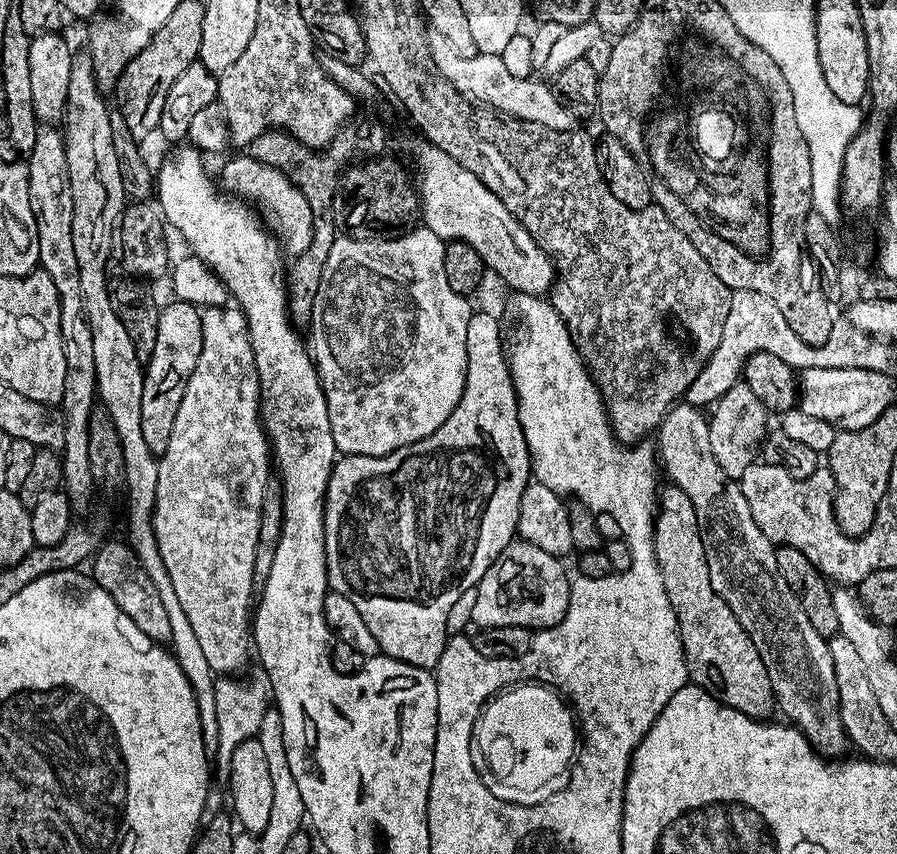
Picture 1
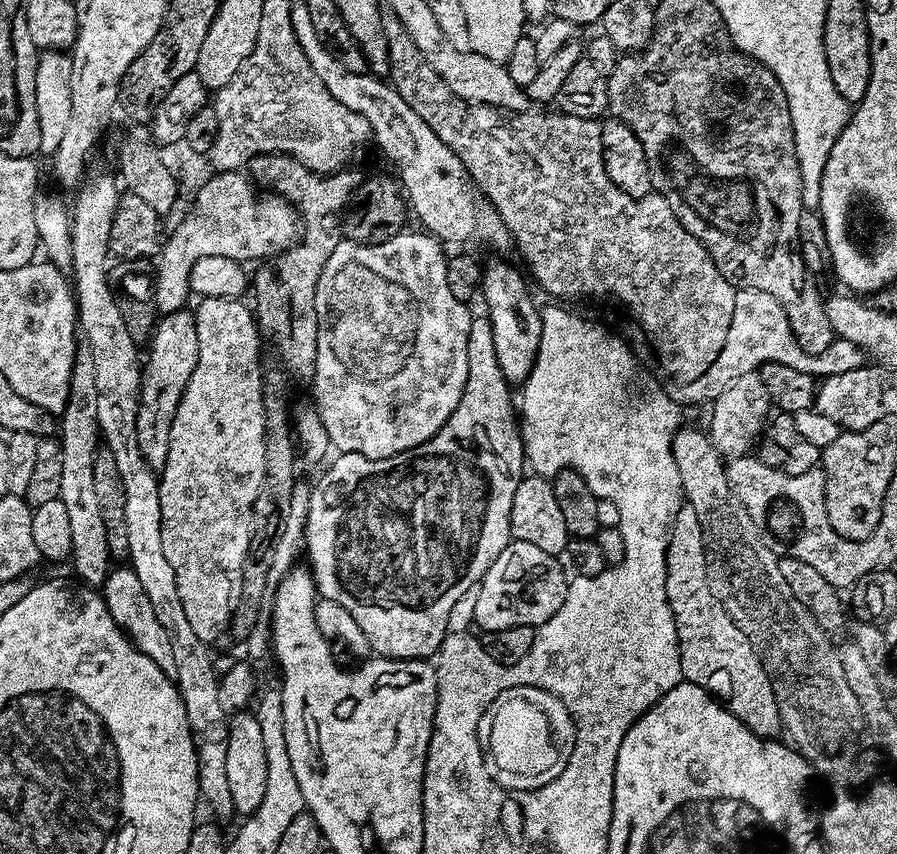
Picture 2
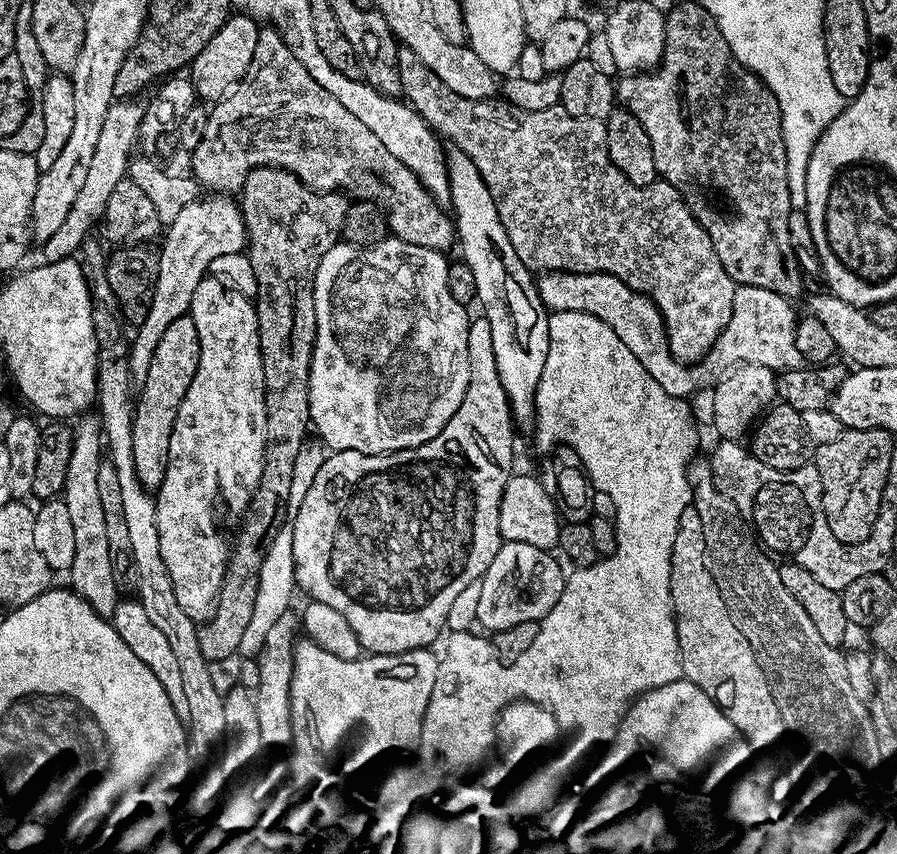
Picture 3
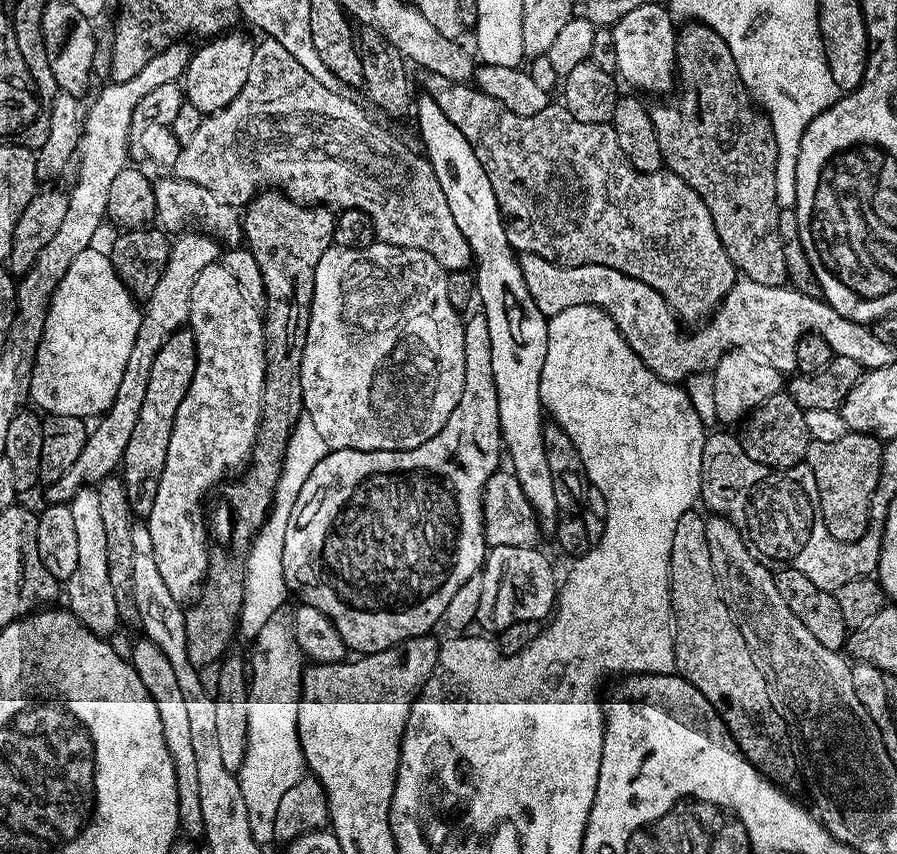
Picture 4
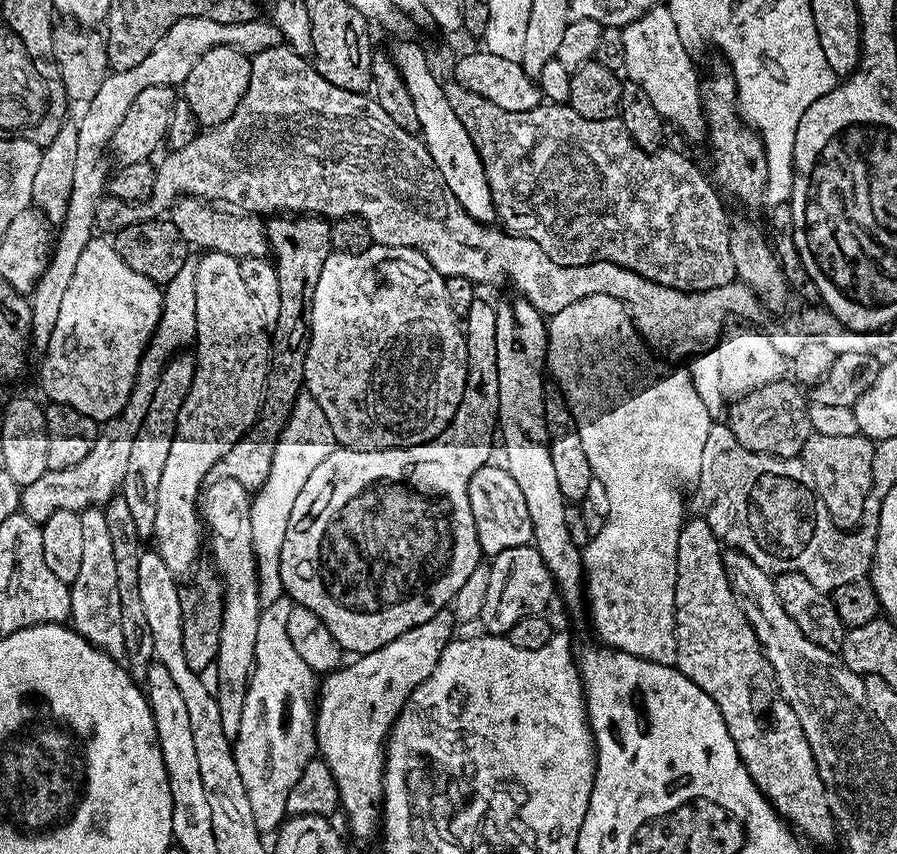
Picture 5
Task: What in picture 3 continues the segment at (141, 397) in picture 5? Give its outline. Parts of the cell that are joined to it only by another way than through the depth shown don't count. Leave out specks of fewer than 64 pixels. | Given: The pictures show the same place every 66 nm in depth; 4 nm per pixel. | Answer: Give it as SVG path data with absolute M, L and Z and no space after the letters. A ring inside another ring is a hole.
M204 194L179 211L178 218L167 225L163 240L164 245L159 245L158 248L160 265L158 282L154 282L154 298L150 302L146 318L135 329L136 337L133 338L132 344L130 340L130 347L126 352L128 375L136 386L146 382L146 373L150 371L150 358L161 341L162 334L166 334L166 330L178 318L189 315L194 290L198 290L198 282L202 282L208 275L210 262L214 262L214 258L222 254L245 251L244 214L231 195Z

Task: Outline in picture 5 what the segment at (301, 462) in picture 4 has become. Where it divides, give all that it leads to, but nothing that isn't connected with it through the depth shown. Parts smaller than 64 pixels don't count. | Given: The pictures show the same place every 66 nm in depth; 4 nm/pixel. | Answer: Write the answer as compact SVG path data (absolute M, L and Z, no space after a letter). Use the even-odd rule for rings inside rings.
M306 390L295 400L287 426L277 436L270 470L259 490L251 497L251 546L256 558L256 582L261 607L268 606L284 594L281 582L280 556L286 540L287 523L295 499L319 463L336 451L336 435L317 400Z

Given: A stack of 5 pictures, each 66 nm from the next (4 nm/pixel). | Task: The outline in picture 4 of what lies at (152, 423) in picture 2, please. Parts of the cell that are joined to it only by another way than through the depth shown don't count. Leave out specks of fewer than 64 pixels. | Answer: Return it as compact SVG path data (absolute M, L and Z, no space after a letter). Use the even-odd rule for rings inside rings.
M191 330L175 332L166 346L158 350L158 358L154 358L154 370L150 370L150 382L146 382L146 399L142 402L138 422L134 422L134 434L130 434L130 442L126 442L122 461L126 494L137 517L148 517L154 506L158 482L162 478L162 466L166 466L166 450L170 450L174 418L178 418L178 406L182 406L182 398L186 398L186 390L190 390L195 369L196 339Z

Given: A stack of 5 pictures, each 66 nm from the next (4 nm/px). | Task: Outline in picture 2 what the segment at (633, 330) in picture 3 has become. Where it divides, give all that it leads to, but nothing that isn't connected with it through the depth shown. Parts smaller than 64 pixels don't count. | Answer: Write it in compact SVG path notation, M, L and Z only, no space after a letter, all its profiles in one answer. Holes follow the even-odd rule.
M753 288L739 289L734 298L734 318L730 322L730 334L726 334L726 346L714 358L710 370L702 374L702 378L694 378L689 384L676 384L671 389L670 395L677 404L711 405L713 400L722 394L726 386L730 386L738 378L756 372L761 364L778 362L786 366L794 366L794 370L802 370L806 374L823 378L834 374L846 374L846 370L863 368L866 357L860 349L855 348L850 342L839 338L832 341L832 345L820 356L811 356L798 346L794 334L790 330L790 322L782 310L782 306L770 294L762 294L762 290Z

